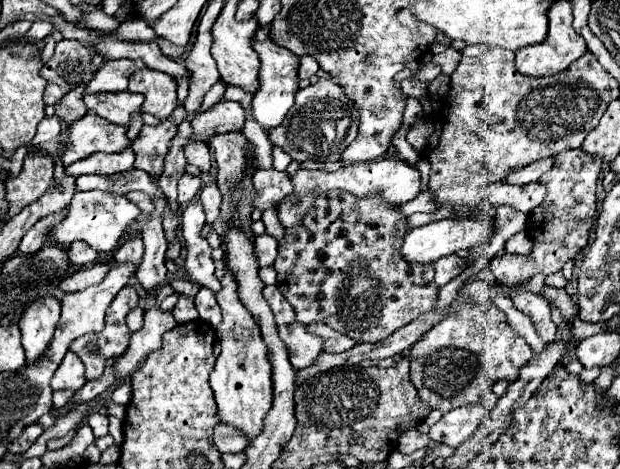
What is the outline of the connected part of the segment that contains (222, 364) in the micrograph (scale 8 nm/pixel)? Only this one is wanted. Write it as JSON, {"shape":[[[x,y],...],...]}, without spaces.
{"shape":[[[227,267],[221,285],[223,289],[217,295],[223,313],[223,321],[217,327],[217,331],[221,333],[221,353],[211,373],[211,389],[217,401],[219,421],[239,429],[245,435],[247,443],[251,443],[263,431],[263,419],[271,409],[271,365],[267,365],[267,345],[263,345],[259,329],[255,329],[255,321],[251,321],[251,313],[243,309],[243,303],[235,293],[235,281],[231,281],[231,271]]]}

